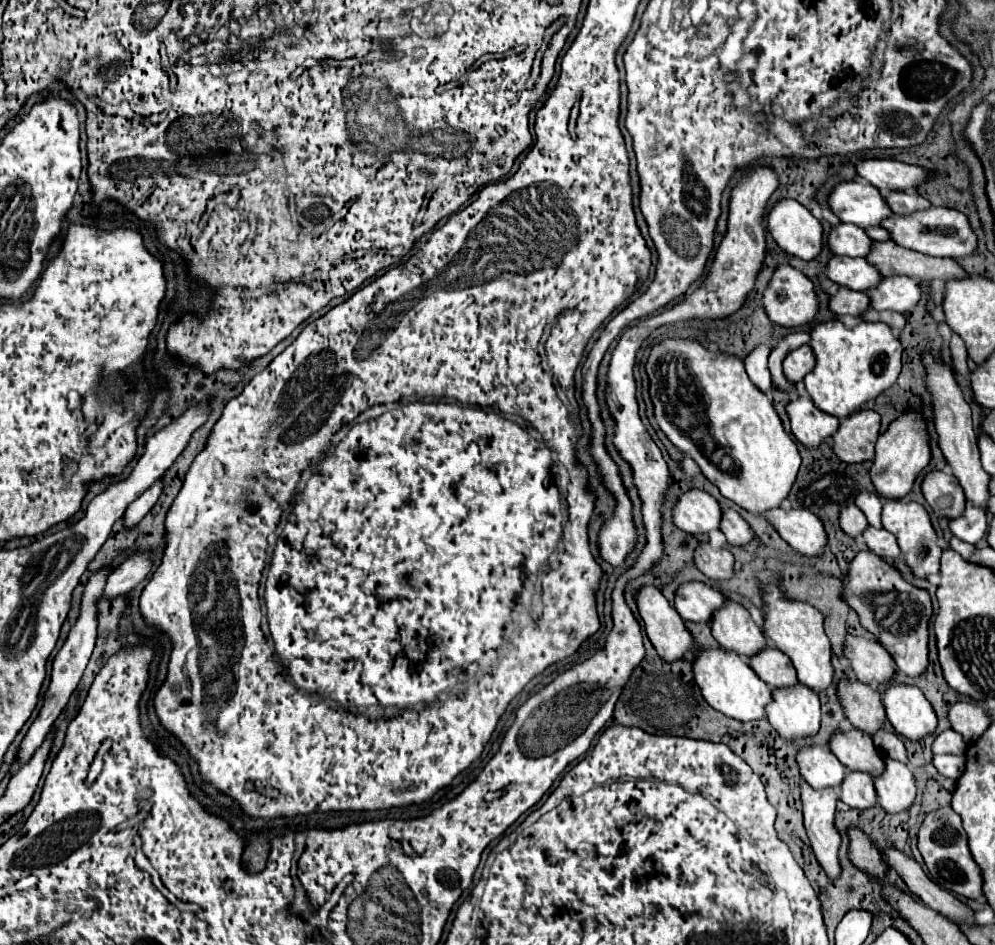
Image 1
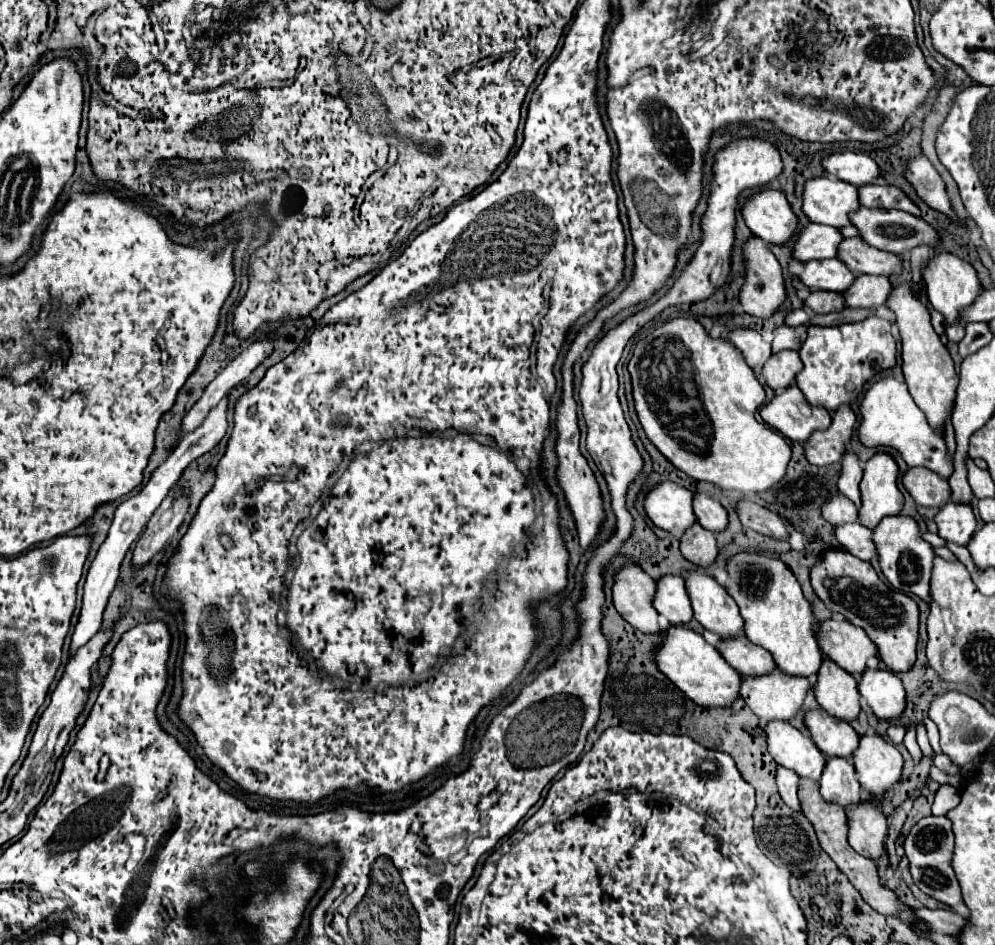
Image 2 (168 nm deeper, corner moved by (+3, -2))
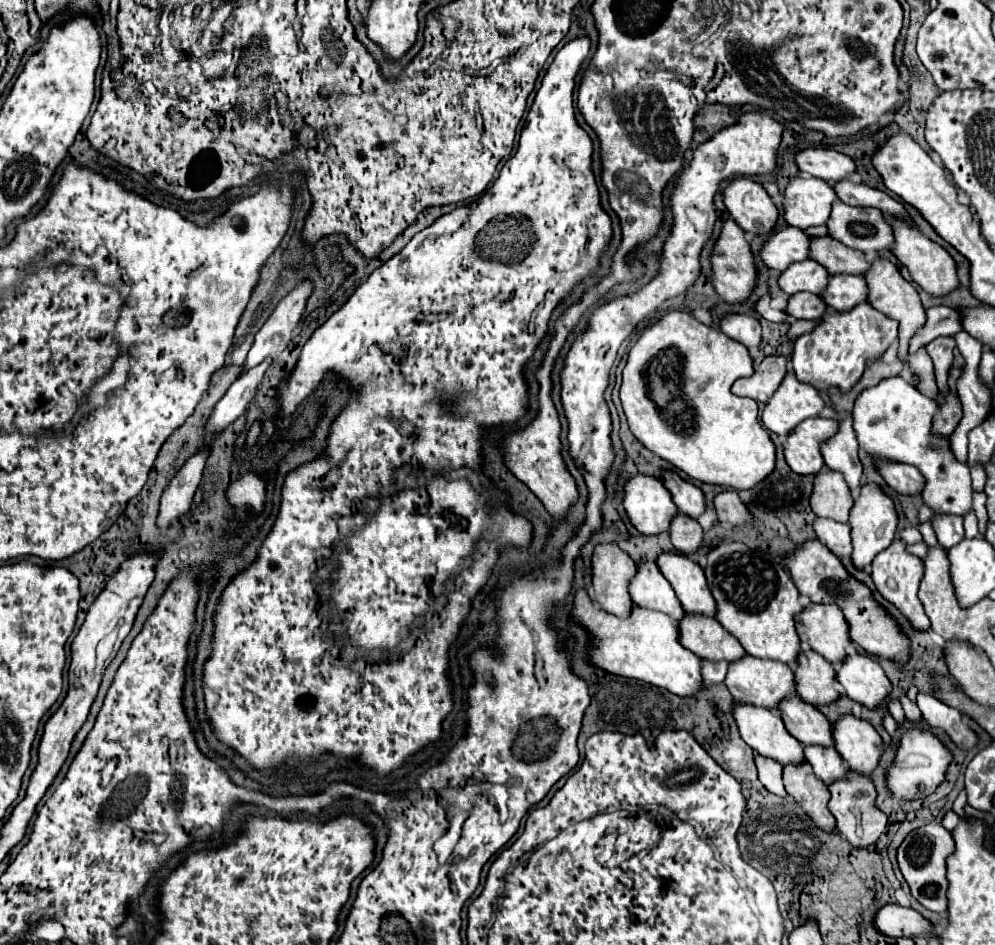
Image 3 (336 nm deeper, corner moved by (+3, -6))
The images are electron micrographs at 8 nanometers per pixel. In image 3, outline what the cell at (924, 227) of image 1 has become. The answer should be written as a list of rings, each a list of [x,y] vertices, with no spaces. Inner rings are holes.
[[[834,201],[826,227],[830,237],[862,253],[890,249],[894,243],[892,227],[882,217],[882,211],[870,207],[850,207]]]

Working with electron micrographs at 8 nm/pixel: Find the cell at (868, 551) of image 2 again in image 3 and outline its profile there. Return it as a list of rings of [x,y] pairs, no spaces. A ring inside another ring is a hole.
[[[814,519],[812,523],[816,537],[838,557],[850,557],[852,539],[850,539],[850,525],[838,523],[832,519]]]

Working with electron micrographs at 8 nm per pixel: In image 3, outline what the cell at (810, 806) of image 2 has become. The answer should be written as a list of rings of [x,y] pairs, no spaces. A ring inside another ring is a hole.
[[[808,763],[784,765],[782,781],[784,781],[788,795],[792,795],[796,799],[796,803],[816,821],[816,825],[822,831],[826,831],[826,833],[836,831],[836,819],[834,819],[834,815],[830,815],[830,809],[828,809],[830,791],[814,775],[814,771],[810,771]]]

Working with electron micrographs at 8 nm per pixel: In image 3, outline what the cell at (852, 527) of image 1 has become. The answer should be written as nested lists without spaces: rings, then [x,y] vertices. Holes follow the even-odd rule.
[[[822,469],[816,473],[814,491],[810,495],[810,507],[816,517],[828,517],[840,523],[848,523],[848,515],[852,509],[852,495],[846,487],[846,481],[838,471]]]

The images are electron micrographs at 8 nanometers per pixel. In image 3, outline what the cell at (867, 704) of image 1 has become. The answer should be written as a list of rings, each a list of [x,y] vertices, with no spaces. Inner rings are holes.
[[[800,651],[794,669],[796,693],[810,705],[828,705],[840,697],[834,667],[816,651]]]

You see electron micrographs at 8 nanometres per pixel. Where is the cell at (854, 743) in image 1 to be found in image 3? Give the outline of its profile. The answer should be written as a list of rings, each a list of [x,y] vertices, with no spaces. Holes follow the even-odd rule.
[[[788,695],[776,707],[782,715],[782,721],[790,735],[794,735],[804,745],[832,745],[832,727],[830,721],[806,701],[800,701],[798,695]]]

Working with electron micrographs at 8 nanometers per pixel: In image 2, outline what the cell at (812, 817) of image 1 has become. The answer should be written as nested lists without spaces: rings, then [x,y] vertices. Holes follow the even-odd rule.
[[[778,767],[776,781],[778,781],[778,791],[780,791],[780,797],[784,799],[784,803],[794,811],[802,811],[800,809],[800,797],[798,797],[800,777],[786,767]]]

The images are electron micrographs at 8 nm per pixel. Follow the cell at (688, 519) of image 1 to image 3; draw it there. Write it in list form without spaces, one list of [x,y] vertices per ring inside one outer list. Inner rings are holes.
[[[636,475],[624,485],[622,497],[628,521],[642,535],[658,535],[668,531],[672,517],[678,513],[668,489],[656,477]]]

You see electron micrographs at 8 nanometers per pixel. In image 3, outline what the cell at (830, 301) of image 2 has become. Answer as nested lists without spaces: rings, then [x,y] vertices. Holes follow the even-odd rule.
[[[794,293],[792,297],[788,297],[788,305],[784,311],[794,319],[816,321],[826,313],[826,303],[814,293]]]

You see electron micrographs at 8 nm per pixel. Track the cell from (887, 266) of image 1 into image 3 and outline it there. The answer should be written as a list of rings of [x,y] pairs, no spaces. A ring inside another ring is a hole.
[[[830,237],[810,239],[810,259],[818,261],[830,275],[834,273],[862,275],[862,271],[870,267],[862,251],[854,251]]]

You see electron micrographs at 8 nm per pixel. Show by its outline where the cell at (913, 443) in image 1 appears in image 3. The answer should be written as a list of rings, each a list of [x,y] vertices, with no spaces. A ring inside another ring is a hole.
[[[874,483],[864,485],[860,491],[860,497],[854,501],[854,507],[850,511],[852,565],[858,571],[864,571],[872,563],[872,559],[894,541],[896,523],[898,523],[898,517],[896,517],[896,509],[894,509],[892,499],[888,495],[884,495],[884,491],[878,485],[874,485]]]

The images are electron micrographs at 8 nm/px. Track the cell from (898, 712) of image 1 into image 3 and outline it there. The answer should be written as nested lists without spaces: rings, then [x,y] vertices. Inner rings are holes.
[[[850,653],[836,669],[836,681],[852,701],[870,709],[884,705],[892,689],[880,663],[866,653]]]

